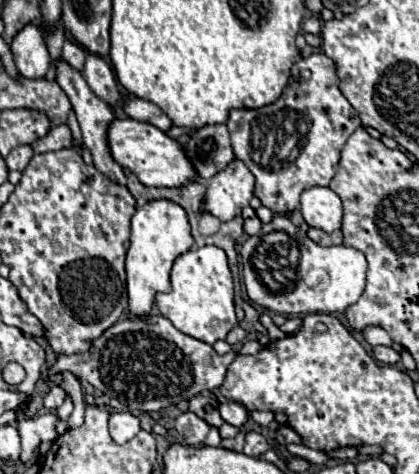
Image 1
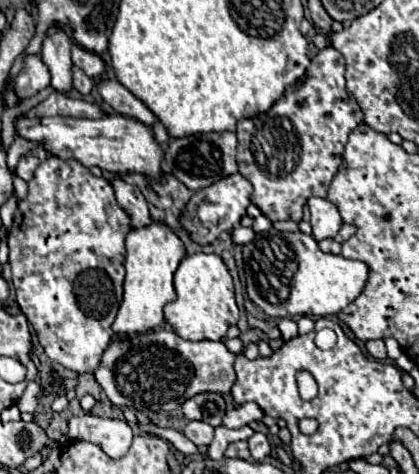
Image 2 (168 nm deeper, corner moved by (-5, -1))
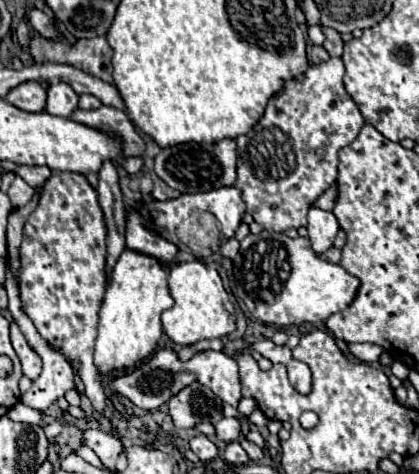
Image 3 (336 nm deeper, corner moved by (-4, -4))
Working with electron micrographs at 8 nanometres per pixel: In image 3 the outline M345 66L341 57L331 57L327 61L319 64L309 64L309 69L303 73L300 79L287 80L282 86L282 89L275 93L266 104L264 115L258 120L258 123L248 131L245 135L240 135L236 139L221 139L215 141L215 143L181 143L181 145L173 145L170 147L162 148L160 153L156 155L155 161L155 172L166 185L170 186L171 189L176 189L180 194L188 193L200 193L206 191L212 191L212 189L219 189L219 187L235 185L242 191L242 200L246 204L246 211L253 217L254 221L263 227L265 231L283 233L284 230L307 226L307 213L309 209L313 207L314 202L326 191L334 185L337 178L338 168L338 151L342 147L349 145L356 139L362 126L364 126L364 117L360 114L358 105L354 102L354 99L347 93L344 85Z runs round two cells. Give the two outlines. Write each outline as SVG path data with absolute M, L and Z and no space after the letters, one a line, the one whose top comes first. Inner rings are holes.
M331 57L327 61L319 64L309 64L309 69L303 73L300 79L287 80L282 86L282 89L275 93L266 104L264 115L258 120L258 123L248 131L245 135L236 137L235 142L237 145L237 178L236 187L242 191L242 200L246 204L246 211L253 217L254 221L263 227L265 231L283 233L284 230L307 226L307 213L309 209L313 207L314 202L326 191L334 185L337 178L338 168L338 151L342 147L349 145L356 139L362 126L364 126L364 117L360 114L358 105L354 102L354 99L347 93L344 85L345 66L341 57Z
M221 139L215 143L181 143L162 148L156 155L155 172L166 185L180 194L200 193L236 184L237 145L235 139Z

